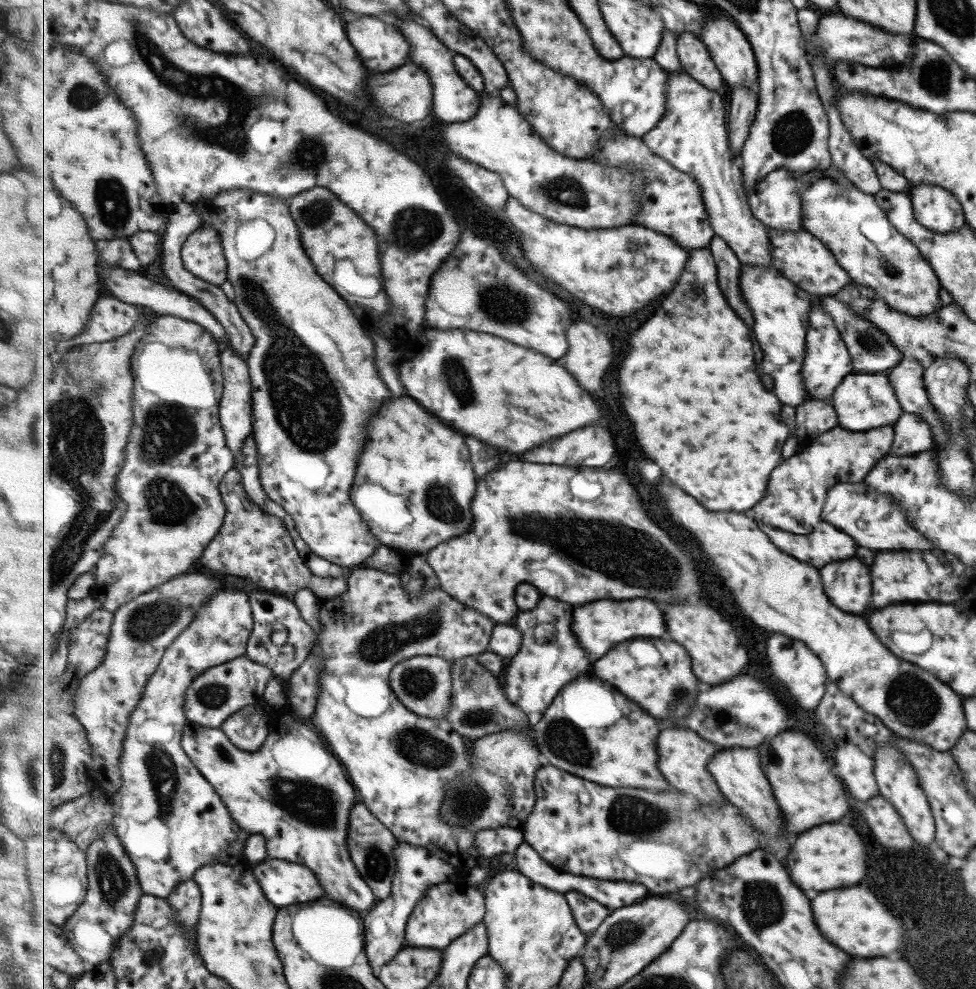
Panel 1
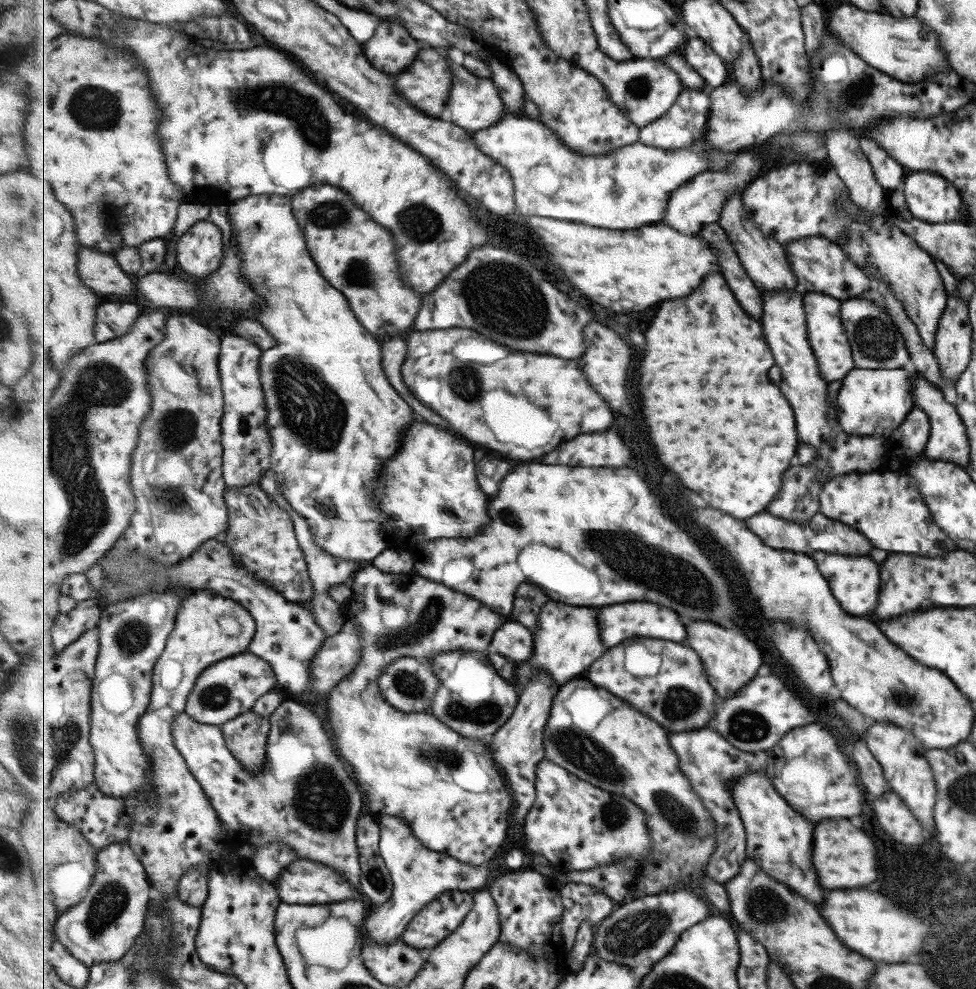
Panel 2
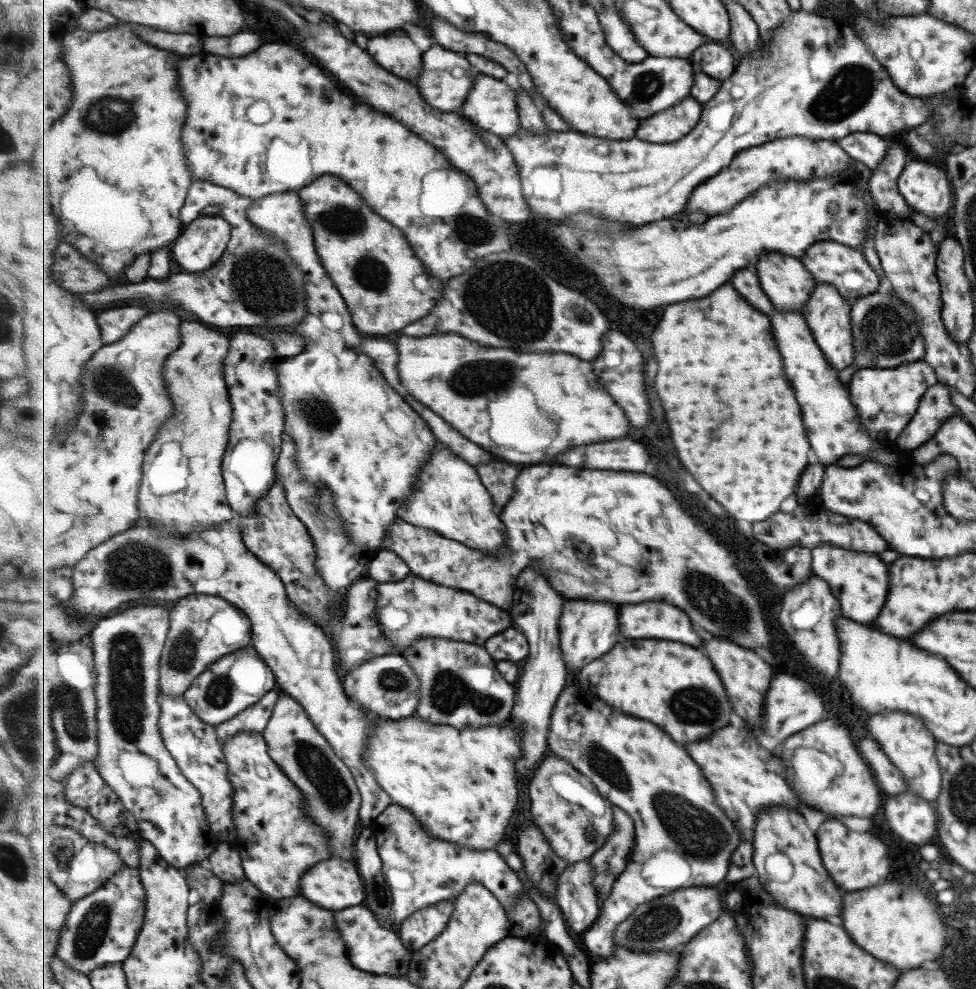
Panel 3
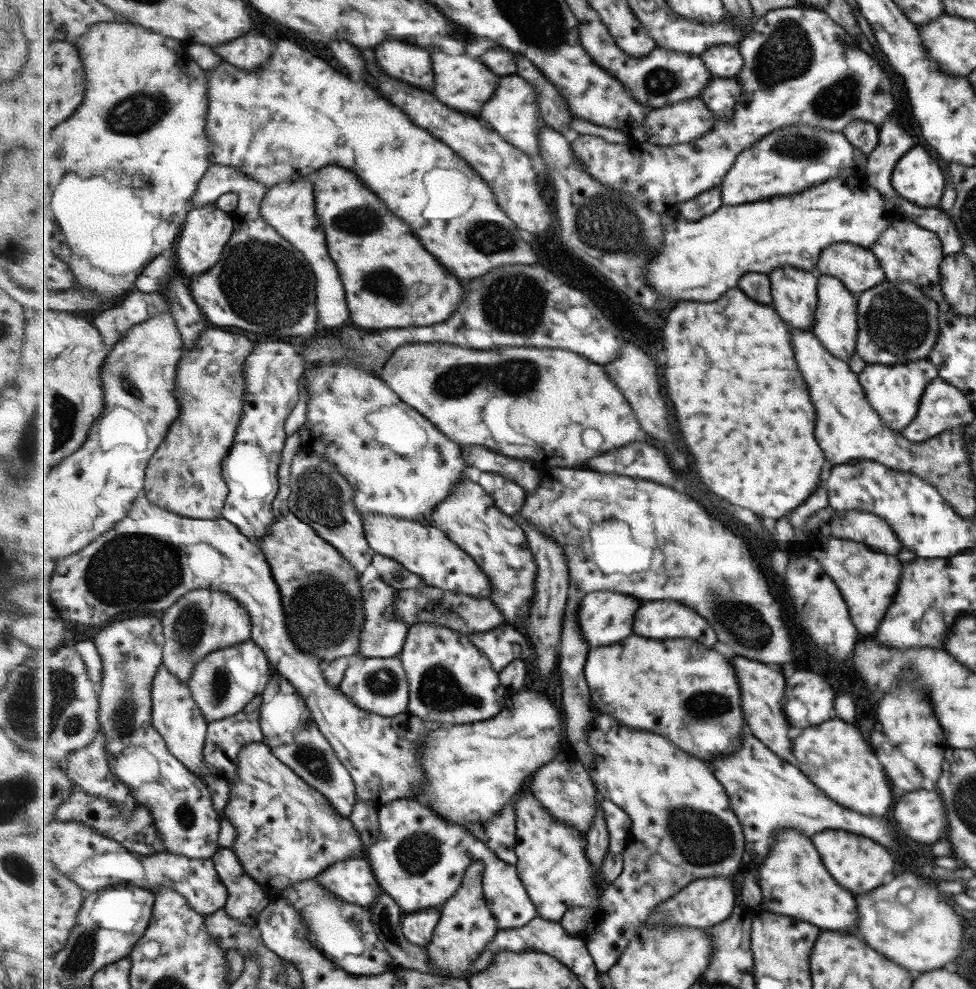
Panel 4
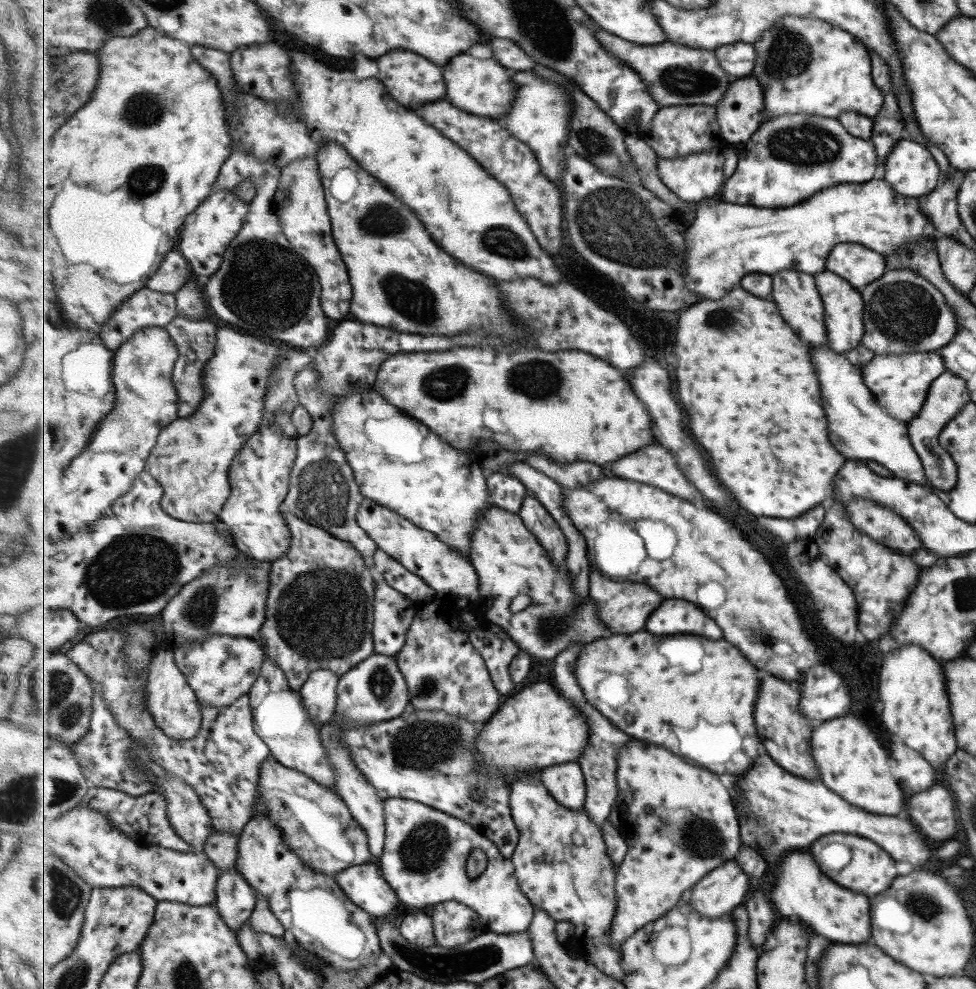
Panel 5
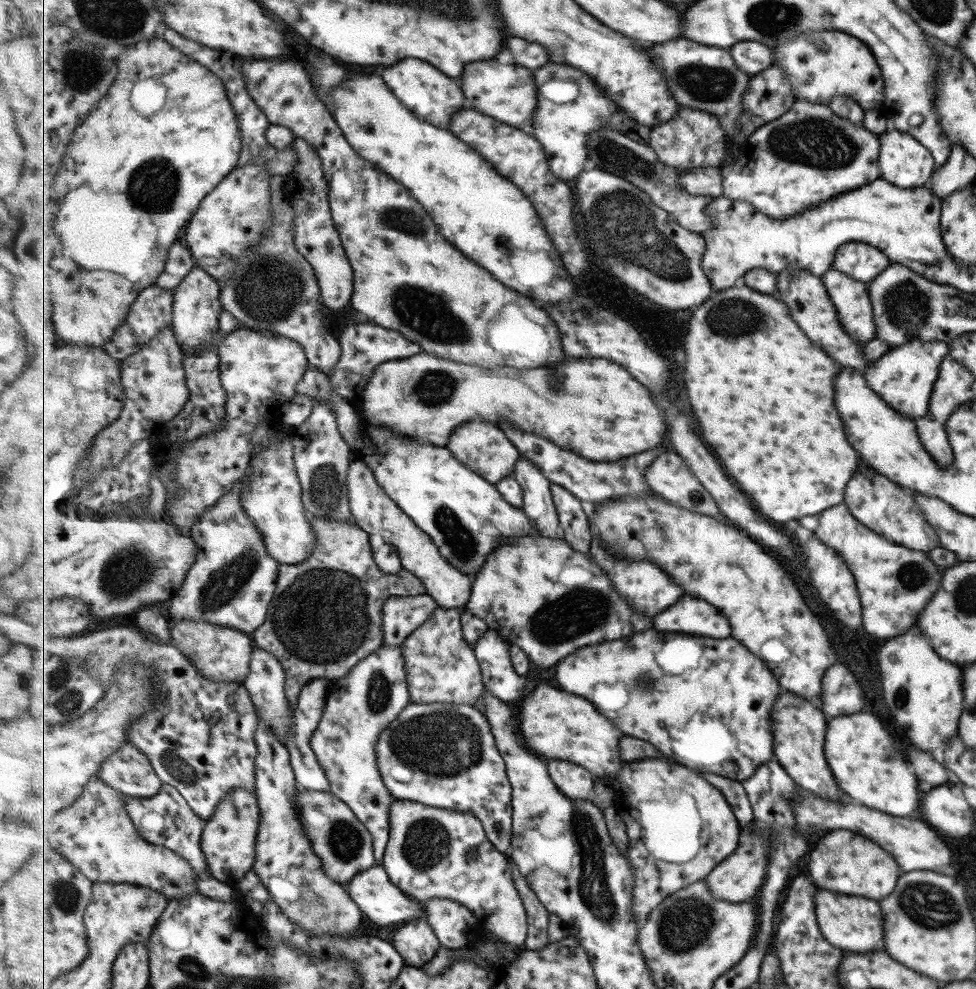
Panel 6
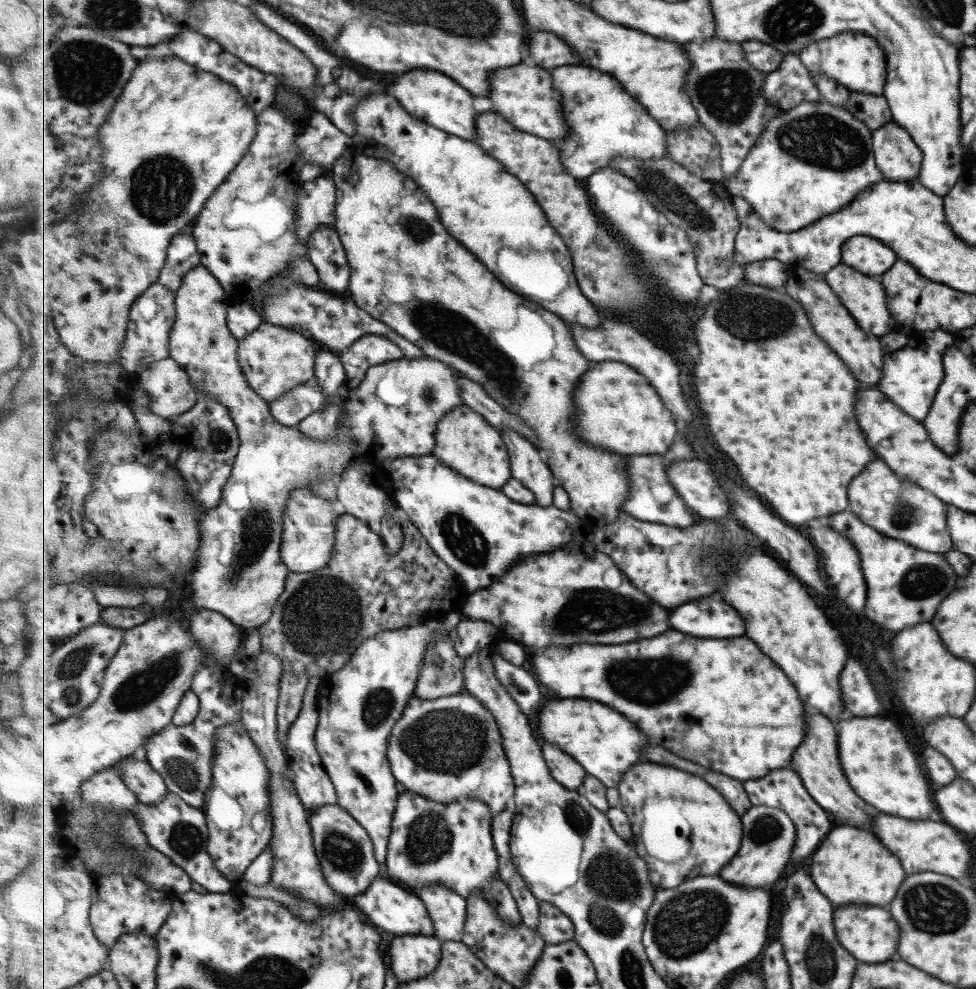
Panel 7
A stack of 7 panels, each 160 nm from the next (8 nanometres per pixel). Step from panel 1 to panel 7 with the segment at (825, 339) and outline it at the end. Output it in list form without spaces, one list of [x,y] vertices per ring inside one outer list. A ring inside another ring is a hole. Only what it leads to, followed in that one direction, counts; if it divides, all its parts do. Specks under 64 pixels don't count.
[[[840,263],[835,268],[828,270],[827,273],[823,274],[823,277],[827,280],[833,294],[837,295],[840,303],[848,310],[848,313],[861,330],[880,337],[898,329],[896,322],[887,310],[885,293],[878,277],[865,276],[844,263]]]

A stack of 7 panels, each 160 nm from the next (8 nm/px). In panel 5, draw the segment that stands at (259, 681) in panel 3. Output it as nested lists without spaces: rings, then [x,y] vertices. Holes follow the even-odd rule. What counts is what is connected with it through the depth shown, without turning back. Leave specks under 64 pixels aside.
[[[214,634],[204,640],[193,640],[182,646],[174,648],[177,666],[185,673],[188,683],[196,692],[197,698],[202,704],[211,706],[231,706],[236,704],[241,697],[252,692],[254,684],[260,677],[267,650],[259,638],[237,637],[227,634]]]

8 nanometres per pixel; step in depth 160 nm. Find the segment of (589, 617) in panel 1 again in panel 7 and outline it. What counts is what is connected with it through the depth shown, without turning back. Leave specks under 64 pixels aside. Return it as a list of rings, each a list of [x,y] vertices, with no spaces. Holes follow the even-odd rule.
[[[697,598],[673,610],[671,626],[699,638],[745,636],[745,622],[739,612],[733,606],[713,598]]]

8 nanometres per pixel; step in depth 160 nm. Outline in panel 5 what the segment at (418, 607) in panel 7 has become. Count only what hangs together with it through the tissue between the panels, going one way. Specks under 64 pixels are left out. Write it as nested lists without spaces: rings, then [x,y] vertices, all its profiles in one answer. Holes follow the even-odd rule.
[[[284,507],[283,512],[292,534],[291,548],[285,556],[270,562],[271,592],[268,597],[268,613],[266,614],[268,617],[265,621],[264,628],[261,629],[259,639],[263,642],[267,650],[267,656],[271,660],[274,660],[286,672],[292,689],[294,691],[301,691],[303,685],[308,681],[308,678],[315,669],[334,670],[341,676],[376,652],[372,632],[374,629],[374,596],[375,590],[377,590],[377,582],[375,582],[371,570],[369,570],[369,567],[365,564],[361,553],[350,542],[335,538],[329,531],[325,530],[324,527],[313,526],[313,523],[305,522],[304,519],[288,511],[286,507]]]

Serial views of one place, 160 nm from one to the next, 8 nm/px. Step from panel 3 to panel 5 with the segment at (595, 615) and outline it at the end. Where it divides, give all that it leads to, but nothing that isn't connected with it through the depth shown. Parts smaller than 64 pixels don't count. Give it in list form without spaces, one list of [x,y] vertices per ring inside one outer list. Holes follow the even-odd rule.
[[[599,570],[591,571],[590,596],[594,598],[598,606],[598,617],[614,635],[631,634],[645,628],[649,616],[653,610],[657,610],[663,604],[661,594],[651,590],[647,584],[631,583],[630,581],[615,582],[601,574]]]

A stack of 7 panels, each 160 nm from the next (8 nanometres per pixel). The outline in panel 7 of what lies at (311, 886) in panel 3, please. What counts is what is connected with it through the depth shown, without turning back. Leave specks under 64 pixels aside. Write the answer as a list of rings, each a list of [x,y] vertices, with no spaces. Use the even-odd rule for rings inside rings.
[[[376,876],[365,892],[355,897],[355,904],[363,914],[367,914],[379,928],[387,932],[395,932],[397,936],[419,935],[437,938],[435,924],[424,900],[414,892],[401,888],[400,884],[391,879]]]

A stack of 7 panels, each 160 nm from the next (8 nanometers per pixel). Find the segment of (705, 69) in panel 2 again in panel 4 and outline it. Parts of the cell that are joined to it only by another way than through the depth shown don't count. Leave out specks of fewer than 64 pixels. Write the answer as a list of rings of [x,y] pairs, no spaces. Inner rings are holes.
[[[732,45],[714,46],[700,55],[704,59],[708,69],[715,77],[735,78],[743,69],[745,59],[740,47]]]

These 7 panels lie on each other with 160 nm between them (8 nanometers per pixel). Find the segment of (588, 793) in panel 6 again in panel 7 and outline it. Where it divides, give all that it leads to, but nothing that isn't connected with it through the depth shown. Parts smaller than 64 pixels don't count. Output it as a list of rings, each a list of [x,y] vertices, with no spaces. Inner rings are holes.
[[[545,741],[542,744],[545,746],[544,757],[549,762],[549,768],[557,782],[568,787],[569,790],[581,791],[589,775],[585,767],[564,750],[559,750],[557,746],[547,744]]]

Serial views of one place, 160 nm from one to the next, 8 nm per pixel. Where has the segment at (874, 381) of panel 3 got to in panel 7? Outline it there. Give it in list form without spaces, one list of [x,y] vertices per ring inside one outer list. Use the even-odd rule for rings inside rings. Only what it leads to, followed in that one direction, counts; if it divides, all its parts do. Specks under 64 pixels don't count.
[[[939,329],[912,334],[909,342],[915,342],[913,346],[903,346],[901,350],[883,358],[877,390],[883,392],[905,414],[920,421],[927,414],[936,388],[943,378],[942,354],[947,347],[952,346],[952,340],[951,333]]]

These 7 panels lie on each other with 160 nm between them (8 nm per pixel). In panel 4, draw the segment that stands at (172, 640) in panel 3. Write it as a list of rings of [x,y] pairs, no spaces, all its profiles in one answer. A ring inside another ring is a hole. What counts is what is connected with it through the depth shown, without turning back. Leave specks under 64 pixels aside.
[[[198,589],[185,594],[185,598],[177,602],[177,606],[164,611],[162,622],[166,638],[164,665],[177,678],[187,683],[197,664],[208,654],[252,639],[252,618],[249,611],[227,593],[212,589]]]

